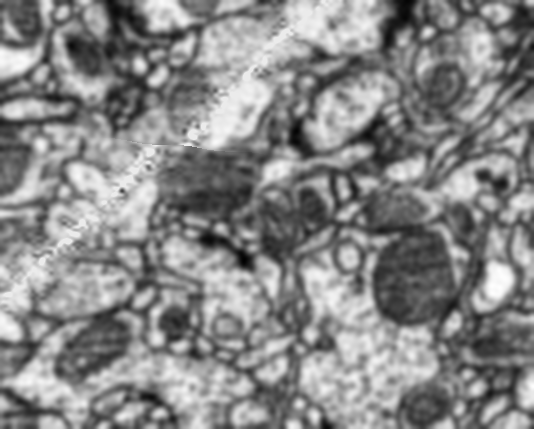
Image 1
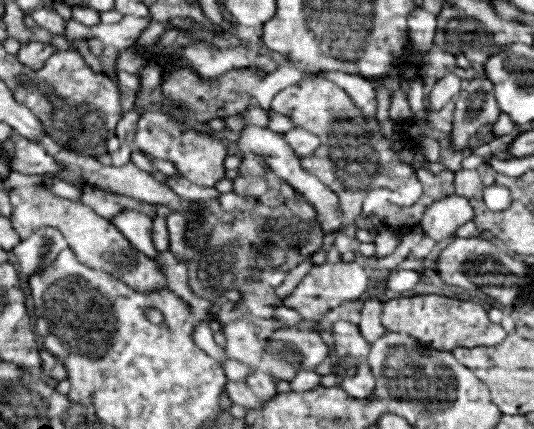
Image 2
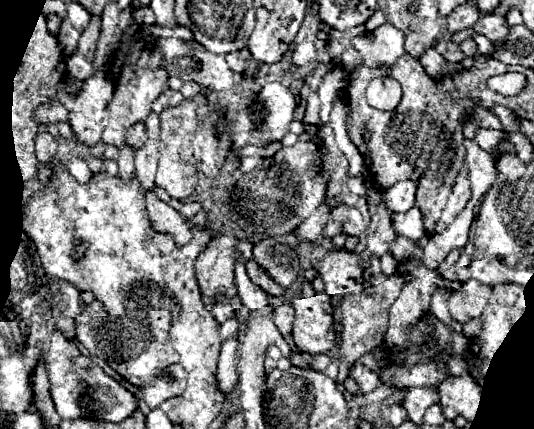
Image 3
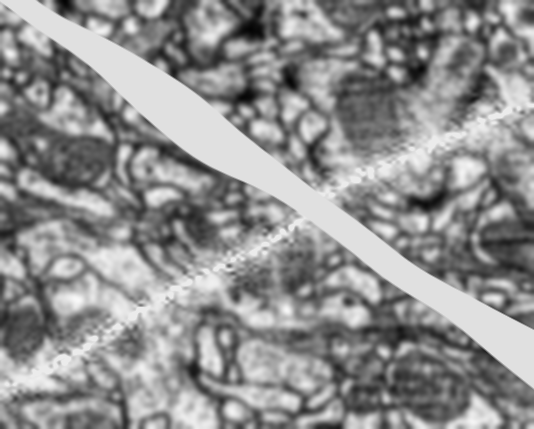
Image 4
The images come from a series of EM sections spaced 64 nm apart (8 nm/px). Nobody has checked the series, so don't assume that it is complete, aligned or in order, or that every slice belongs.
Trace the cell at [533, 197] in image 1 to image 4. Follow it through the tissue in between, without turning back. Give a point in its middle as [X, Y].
[9, 266]

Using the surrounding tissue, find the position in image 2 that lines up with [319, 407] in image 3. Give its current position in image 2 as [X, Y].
[89, 94]

